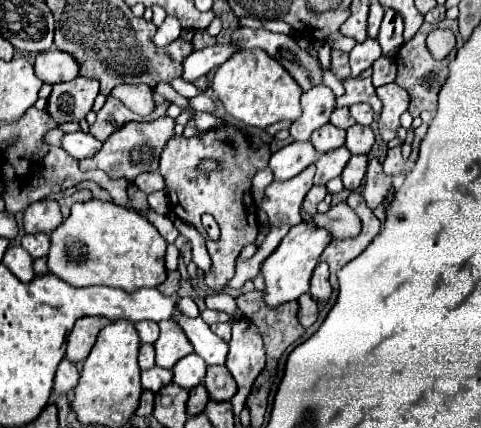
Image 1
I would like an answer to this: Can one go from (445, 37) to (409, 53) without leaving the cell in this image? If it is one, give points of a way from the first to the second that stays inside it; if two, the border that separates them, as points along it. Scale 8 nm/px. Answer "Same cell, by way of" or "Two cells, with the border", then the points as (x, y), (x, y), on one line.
Two cells, with the border (432, 26), (431, 32), (428, 34), (428, 37), (426, 38), (426, 46), (428, 47), (430, 54), (436, 60), (444, 60)

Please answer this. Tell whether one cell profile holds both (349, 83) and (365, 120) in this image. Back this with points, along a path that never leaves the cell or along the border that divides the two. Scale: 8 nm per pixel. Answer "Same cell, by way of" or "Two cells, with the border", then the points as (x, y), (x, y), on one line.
Two cells, with the border (349, 107), (352, 104), (357, 103), (369, 104), (371, 106), (371, 111), (374, 111), (376, 120)

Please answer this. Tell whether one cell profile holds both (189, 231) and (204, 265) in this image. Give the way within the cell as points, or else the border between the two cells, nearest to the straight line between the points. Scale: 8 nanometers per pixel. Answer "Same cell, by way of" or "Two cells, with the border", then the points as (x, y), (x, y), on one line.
Same cell, by way of (196, 248)

